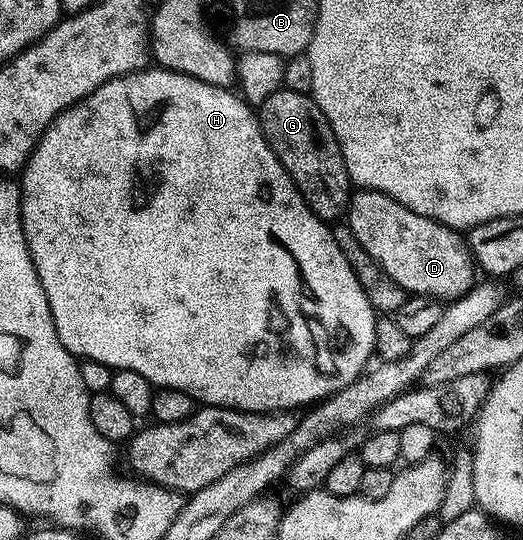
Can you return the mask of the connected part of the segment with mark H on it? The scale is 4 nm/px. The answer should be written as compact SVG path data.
M148 67L140 69L137 73L127 73L124 77L114 77L101 83L101 87L97 87L97 91L85 95L85 99L81 99L76 105L71 105L65 111L57 114L55 122L43 132L43 137L31 152L31 158L23 166L22 177L21 219L29 255L37 267L41 287L45 287L45 299L49 299L49 311L53 311L53 323L57 327L57 335L61 339L61 343L76 359L105 363L113 371L132 369L137 371L137 375L145 375L145 379L149 379L151 384L158 388L185 391L185 395L192 397L200 406L236 409L242 413L281 413L311 407L345 387L349 387L368 368L367 360L375 353L375 322L377 320L375 308L369 303L361 283L357 283L357 275L353 271L353 267L349 267L349 259L345 259L345 251L341 251L332 226L328 222L322 221L305 203L305 199L299 188L293 183L289 171L285 171L285 167L277 159L277 155L268 147L256 110L248 105L238 92L232 91L230 88L222 89L213 83L201 83L201 79L193 79L184 73L174 73L172 69L162 67Z

